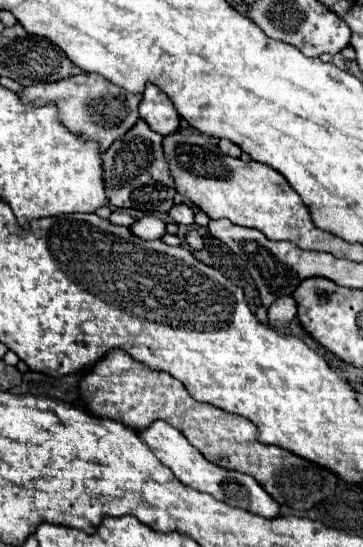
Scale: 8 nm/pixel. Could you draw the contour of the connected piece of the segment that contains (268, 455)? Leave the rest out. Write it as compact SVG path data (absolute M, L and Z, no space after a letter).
M109 350L105 358L101 358L91 368L91 372L81 380L81 400L91 414L117 420L133 430L147 428L151 420L163 418L181 434L185 434L185 438L195 448L199 448L199 452L207 460L223 468L253 476L273 496L275 502L287 504L295 510L313 508L337 488L339 478L327 468L291 454L285 448L257 442L257 426L253 422L237 414L223 412L215 406L197 402L189 396L179 380L175 380L167 372L145 368L143 362L137 362L123 350Z

